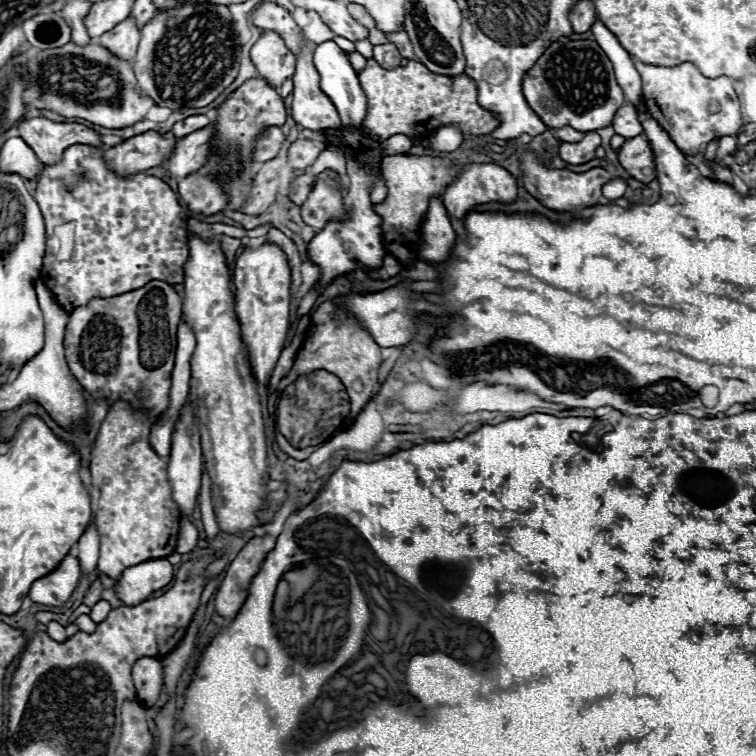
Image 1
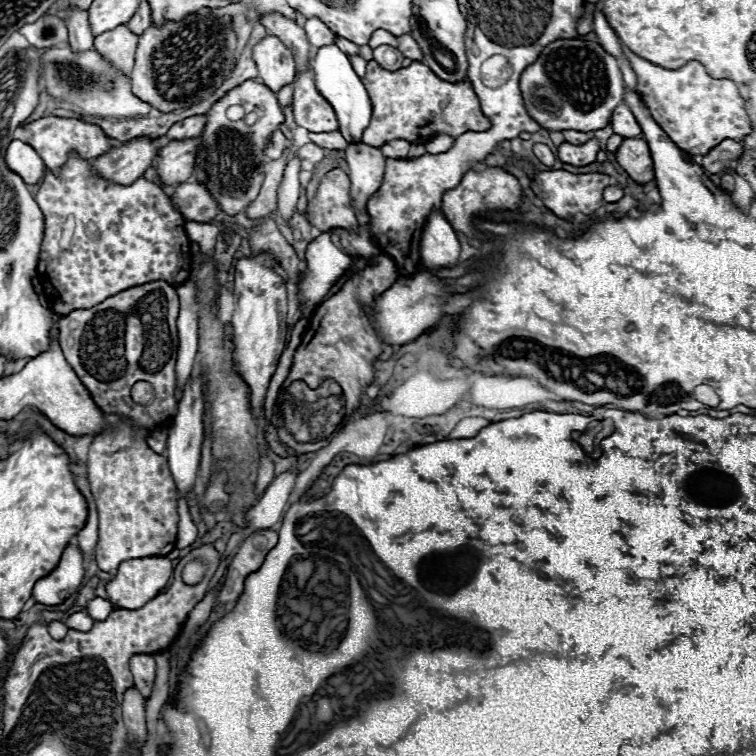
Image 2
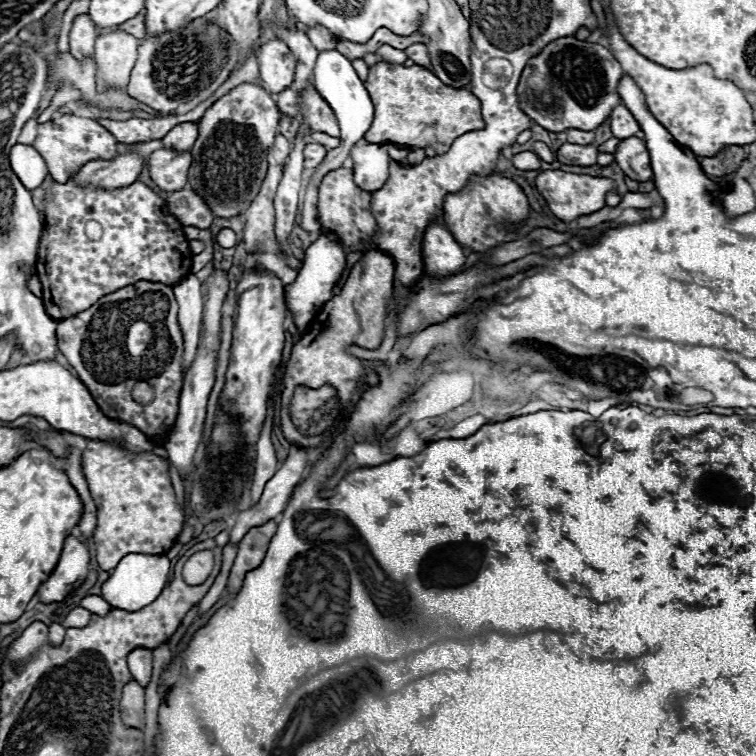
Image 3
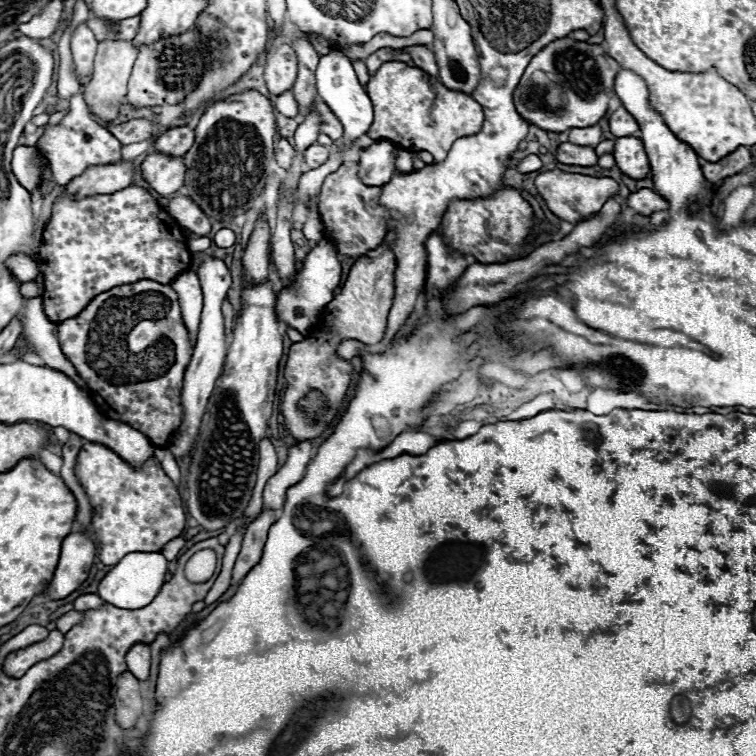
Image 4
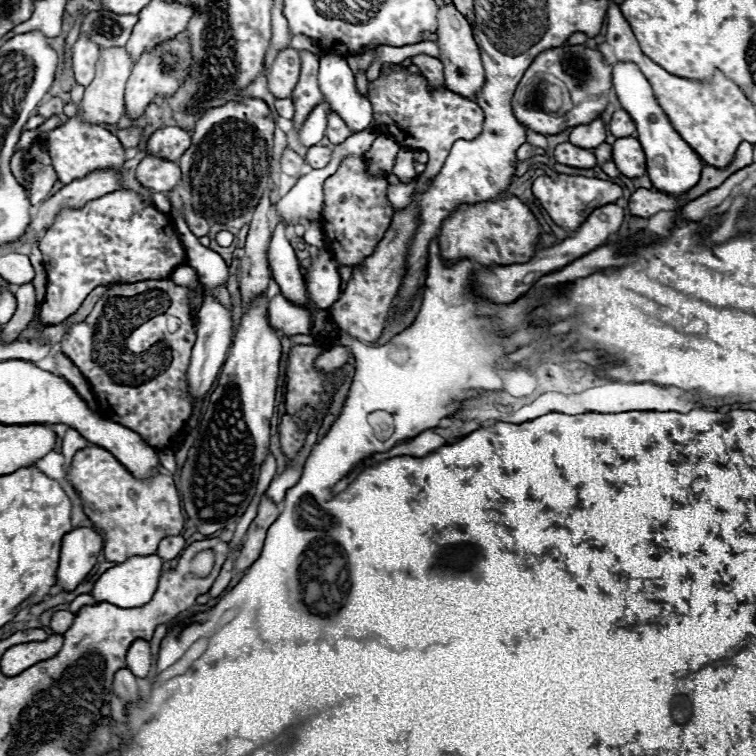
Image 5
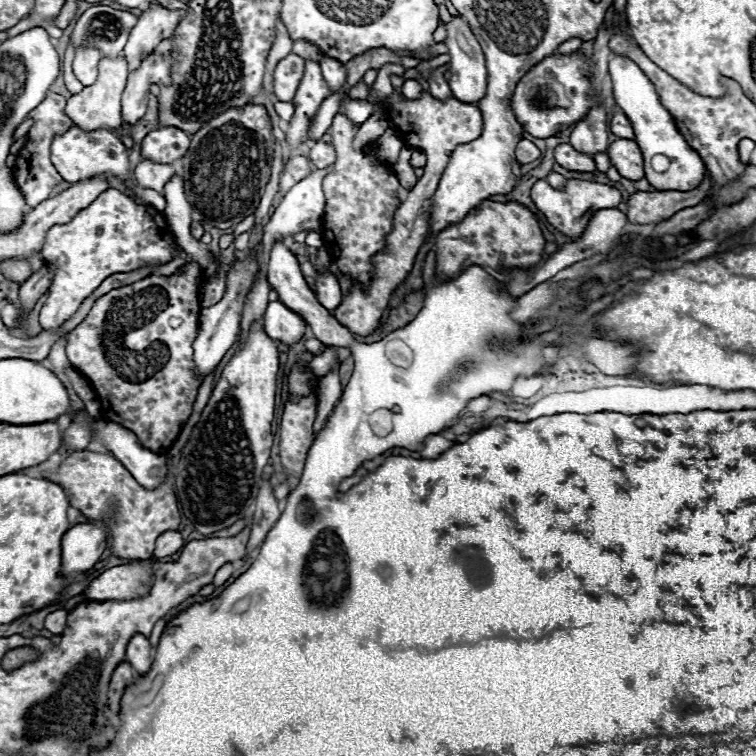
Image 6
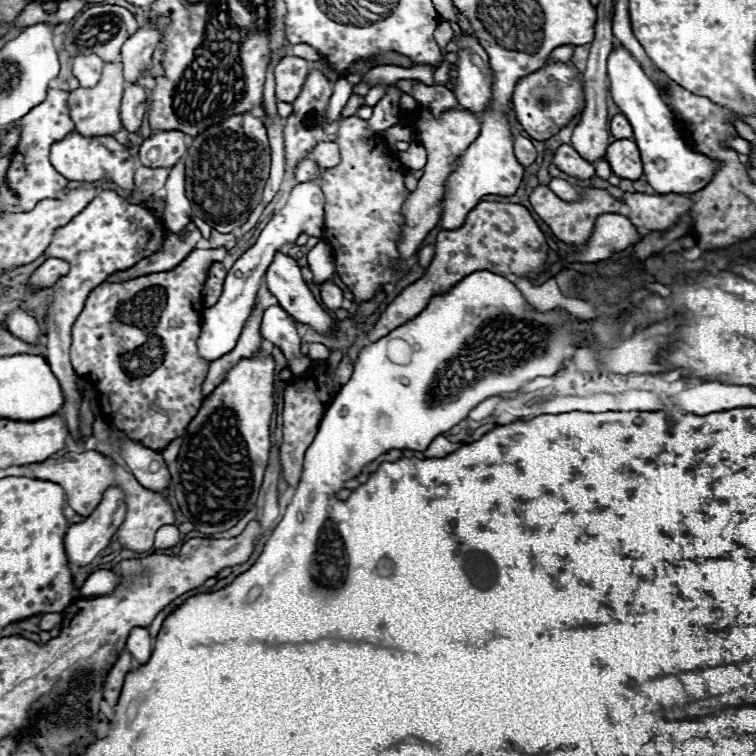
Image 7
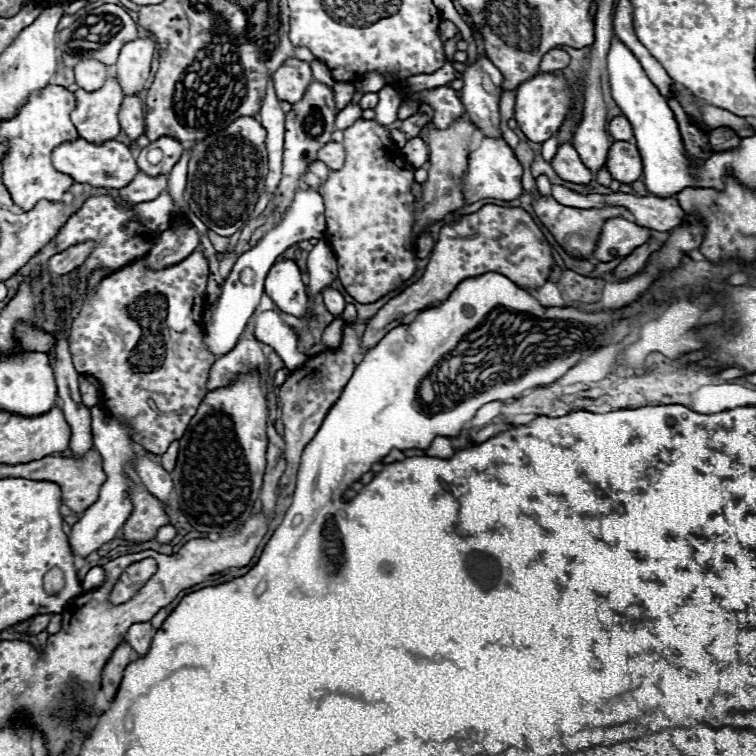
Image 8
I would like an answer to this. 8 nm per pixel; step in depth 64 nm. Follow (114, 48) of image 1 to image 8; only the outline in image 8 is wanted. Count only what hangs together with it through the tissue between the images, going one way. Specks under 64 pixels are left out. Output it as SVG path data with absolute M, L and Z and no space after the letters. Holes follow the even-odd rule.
M108 76L104 86L96 92L76 90L76 108L72 110L72 122L80 138L88 142L114 140L120 134L118 108L124 92L116 76Z

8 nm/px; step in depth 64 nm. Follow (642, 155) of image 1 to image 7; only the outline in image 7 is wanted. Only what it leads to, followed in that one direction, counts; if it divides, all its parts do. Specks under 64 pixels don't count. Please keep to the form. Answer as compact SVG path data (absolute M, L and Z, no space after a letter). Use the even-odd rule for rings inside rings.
M616 140L608 146L606 156L612 172L624 180L642 178L642 160L638 146L632 140Z

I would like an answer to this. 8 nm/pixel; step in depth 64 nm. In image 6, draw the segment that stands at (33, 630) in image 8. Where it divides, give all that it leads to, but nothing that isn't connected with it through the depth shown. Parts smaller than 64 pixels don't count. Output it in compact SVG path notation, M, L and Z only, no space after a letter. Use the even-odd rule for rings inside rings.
M56 610L56 612L46 616L44 628L50 630L52 634L62 634L64 628L66 628L66 620L68 620L68 612L66 610Z

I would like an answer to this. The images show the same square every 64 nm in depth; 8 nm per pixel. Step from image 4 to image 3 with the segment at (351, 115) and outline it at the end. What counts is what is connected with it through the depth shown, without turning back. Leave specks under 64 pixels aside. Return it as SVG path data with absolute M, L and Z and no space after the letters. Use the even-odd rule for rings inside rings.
M322 50L318 54L318 60L316 60L316 66L314 66L314 86L316 90L320 92L320 96L330 104L330 108L334 110L336 118L338 118L338 124L340 124L340 140L342 144L336 148L336 150L330 150L328 156L322 160L322 164L314 170L314 176L310 178L308 182L308 188L306 188L306 196L304 196L304 208L302 208L302 228L306 232L320 232L320 224L316 222L316 200L318 200L318 184L320 180L340 168L344 164L344 160L348 158L348 152L350 148L364 138L364 134L368 132L370 124L372 124L372 118L374 118L374 108L372 108L372 102L370 102L370 96L362 84L362 80L358 78L358 74L354 72L352 68L352 62L342 56L338 50Z

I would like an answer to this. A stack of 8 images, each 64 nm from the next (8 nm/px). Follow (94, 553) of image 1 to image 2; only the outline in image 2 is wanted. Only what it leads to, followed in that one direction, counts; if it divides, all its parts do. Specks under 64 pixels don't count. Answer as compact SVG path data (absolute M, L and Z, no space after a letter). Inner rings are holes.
M76 476L76 484L78 484L78 488L82 490L82 494L84 494L86 502L88 502L88 520L86 520L86 526L78 534L78 546L80 546L82 554L84 554L84 558L92 558L94 556L94 550L96 550L96 542L98 542L98 514L96 514L96 504L94 504L94 498L90 494L88 482L82 476Z

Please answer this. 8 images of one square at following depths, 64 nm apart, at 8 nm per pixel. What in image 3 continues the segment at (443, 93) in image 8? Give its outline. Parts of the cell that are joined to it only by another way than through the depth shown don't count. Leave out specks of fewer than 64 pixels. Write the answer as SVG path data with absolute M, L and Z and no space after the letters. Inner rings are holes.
M410 44L410 46L406 46L404 48L404 52L406 52L406 56L410 58L410 60L414 60L414 64L420 64L420 66L426 66L426 68L430 68L430 58L428 58L428 50L426 50L426 46L424 44Z

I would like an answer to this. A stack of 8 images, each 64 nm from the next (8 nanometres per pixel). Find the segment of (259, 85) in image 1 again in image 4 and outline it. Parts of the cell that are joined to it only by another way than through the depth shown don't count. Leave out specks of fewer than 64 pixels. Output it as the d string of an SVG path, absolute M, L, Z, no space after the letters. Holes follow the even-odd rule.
M244 90L212 104L196 126L194 146L184 154L186 182L180 194L190 196L212 220L232 220L250 210L264 190L266 148L272 148L274 134L274 106L258 90Z

